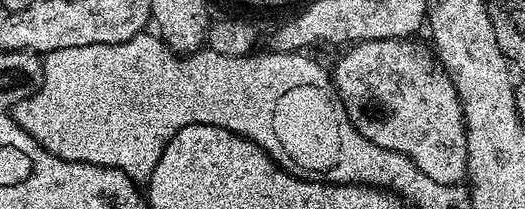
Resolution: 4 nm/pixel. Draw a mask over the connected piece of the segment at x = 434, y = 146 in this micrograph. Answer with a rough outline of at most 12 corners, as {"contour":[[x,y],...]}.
{"contour":[[415,39],[352,44],[333,68],[348,118],[409,115],[387,149],[442,185],[467,175],[451,76]]}

